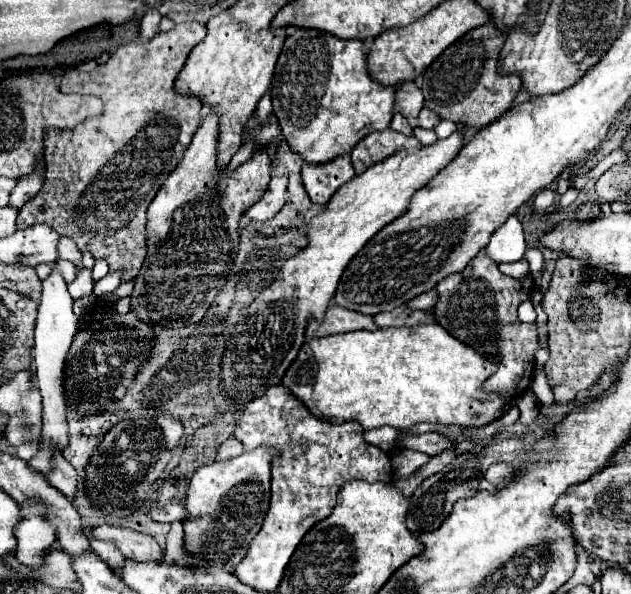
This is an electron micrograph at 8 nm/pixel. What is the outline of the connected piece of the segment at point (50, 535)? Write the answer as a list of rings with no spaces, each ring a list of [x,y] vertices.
[[[26,502],[22,508],[22,522],[16,526],[16,556],[26,566],[38,566],[42,554],[56,542],[56,528],[42,518],[44,506]]]

